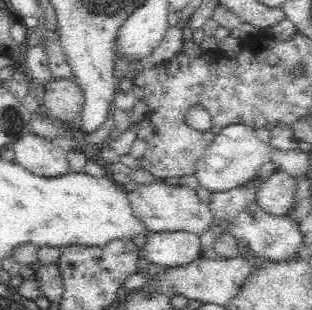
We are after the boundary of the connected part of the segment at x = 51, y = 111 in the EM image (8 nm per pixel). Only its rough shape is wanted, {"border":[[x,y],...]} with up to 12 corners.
{"border":[[49,82],[43,111],[74,125],[84,103],[75,82]]}

